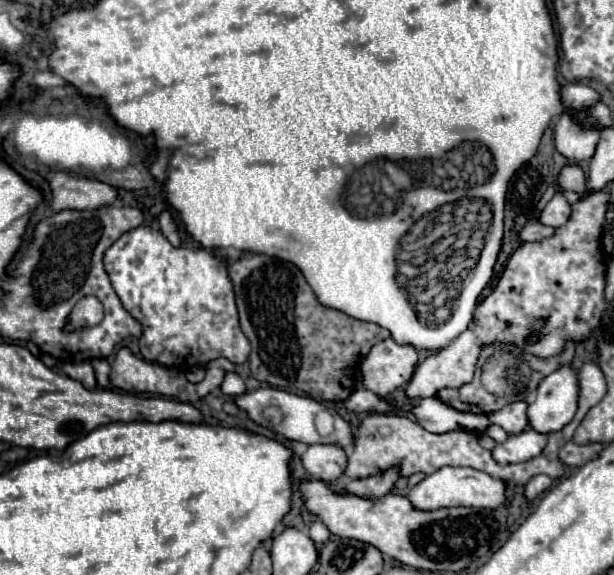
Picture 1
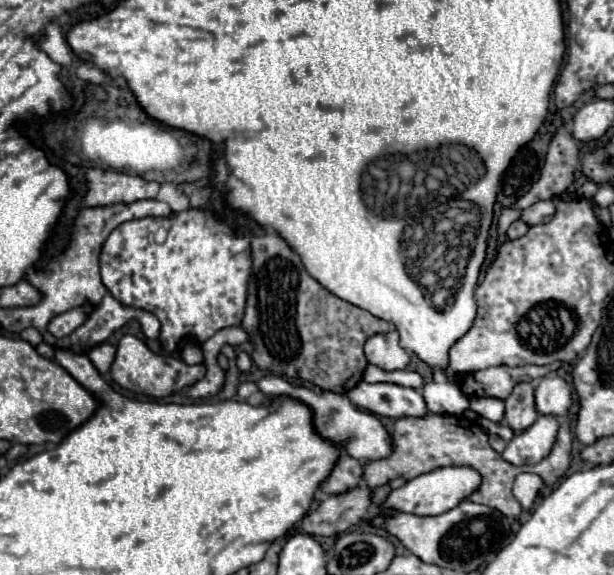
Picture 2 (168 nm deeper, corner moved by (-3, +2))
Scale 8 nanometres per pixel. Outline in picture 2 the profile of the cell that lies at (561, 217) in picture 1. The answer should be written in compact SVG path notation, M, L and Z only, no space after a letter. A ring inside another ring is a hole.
M552 200L548 202L536 202L532 204L530 208L526 208L522 212L522 220L528 224L528 226L536 226L536 224L546 224L554 218L556 214L556 204Z

